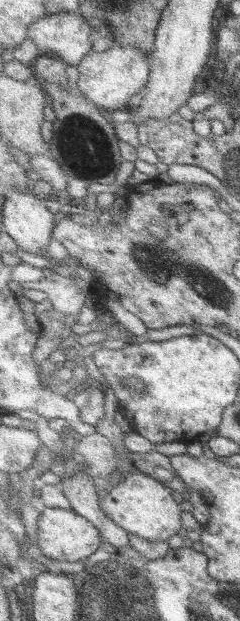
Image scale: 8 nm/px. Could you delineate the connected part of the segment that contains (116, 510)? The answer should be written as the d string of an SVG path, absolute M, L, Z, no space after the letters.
M140 471L131 472L100 501L105 513L125 531L151 542L165 542L183 529L182 500L159 478Z

